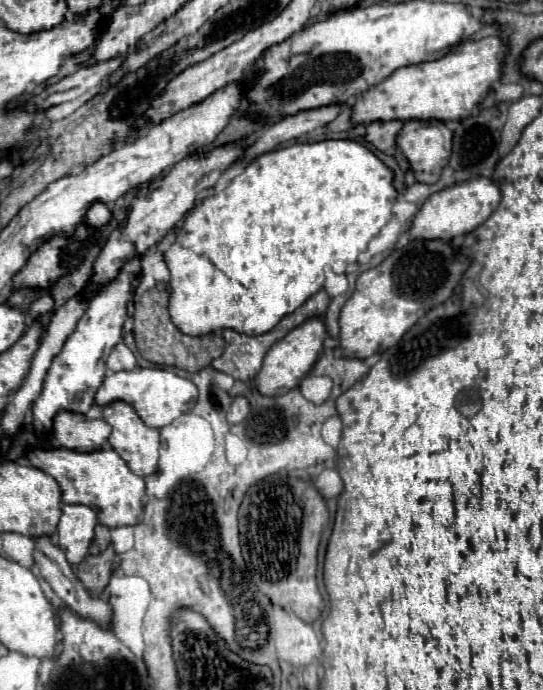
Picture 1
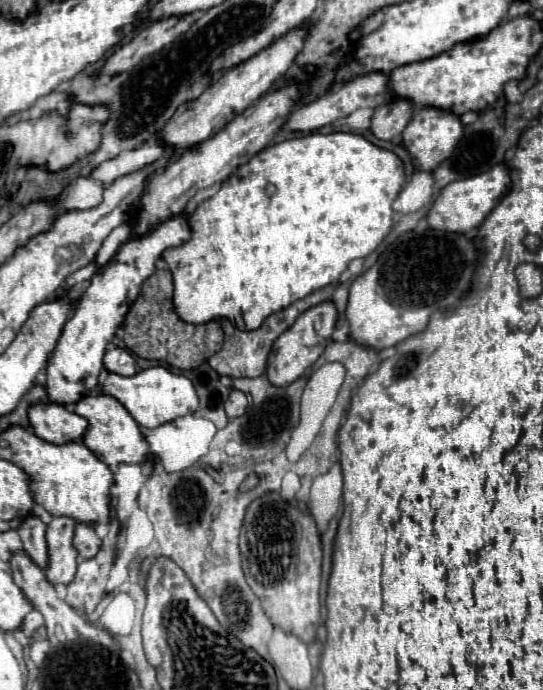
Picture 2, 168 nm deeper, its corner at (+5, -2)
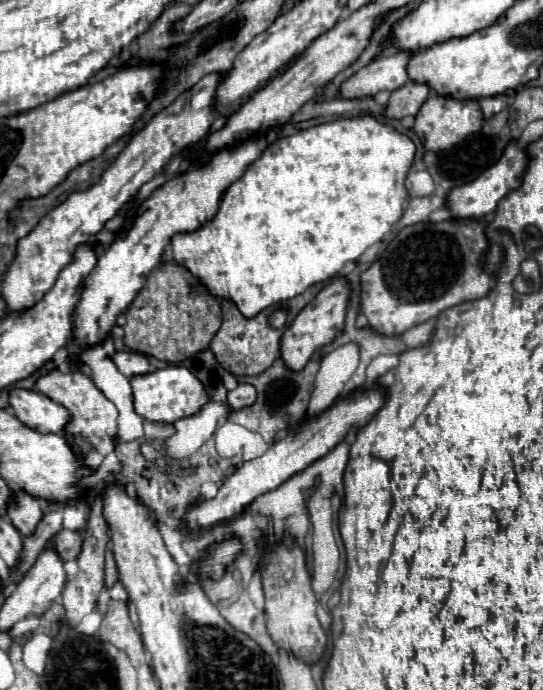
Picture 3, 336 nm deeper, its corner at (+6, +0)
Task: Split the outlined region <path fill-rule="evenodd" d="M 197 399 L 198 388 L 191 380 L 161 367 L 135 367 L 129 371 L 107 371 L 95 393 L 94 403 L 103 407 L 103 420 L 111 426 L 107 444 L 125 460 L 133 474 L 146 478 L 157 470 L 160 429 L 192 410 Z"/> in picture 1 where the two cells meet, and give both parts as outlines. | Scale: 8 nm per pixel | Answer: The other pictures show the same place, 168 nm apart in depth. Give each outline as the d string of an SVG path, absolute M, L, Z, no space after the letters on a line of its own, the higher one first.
M136 368L129 371L107 371L103 382L95 393L94 403L104 407L116 400L131 404L143 423L151 428L162 429L174 422L181 414L195 407L198 388L191 380L181 378L165 368Z
M116 400L116 402L104 406L102 417L111 426L111 434L107 444L125 460L129 470L136 476L143 478L153 475L157 470L160 455L160 429L151 428L151 426L144 424L133 406L123 400Z

